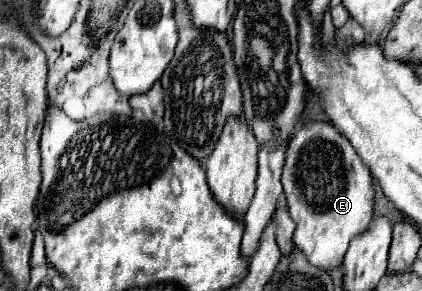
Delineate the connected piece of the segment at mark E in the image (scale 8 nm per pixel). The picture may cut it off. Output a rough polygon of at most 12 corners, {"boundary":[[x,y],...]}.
{"boundary":[[328,121],[290,139],[296,247],[340,267],[374,217],[374,181]]}

